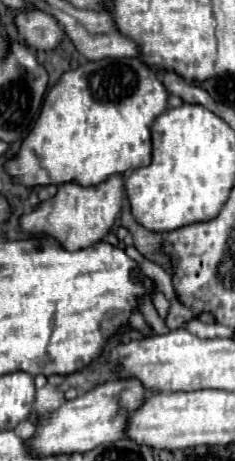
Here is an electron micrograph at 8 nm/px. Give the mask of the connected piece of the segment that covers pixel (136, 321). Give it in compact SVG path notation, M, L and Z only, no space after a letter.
M133 309L131 317L129 317L129 323L131 323L131 327L133 327L135 331L139 331L139 333L143 333L143 335L153 335L153 329L149 327L149 323L147 323L145 317L141 315L141 311Z

